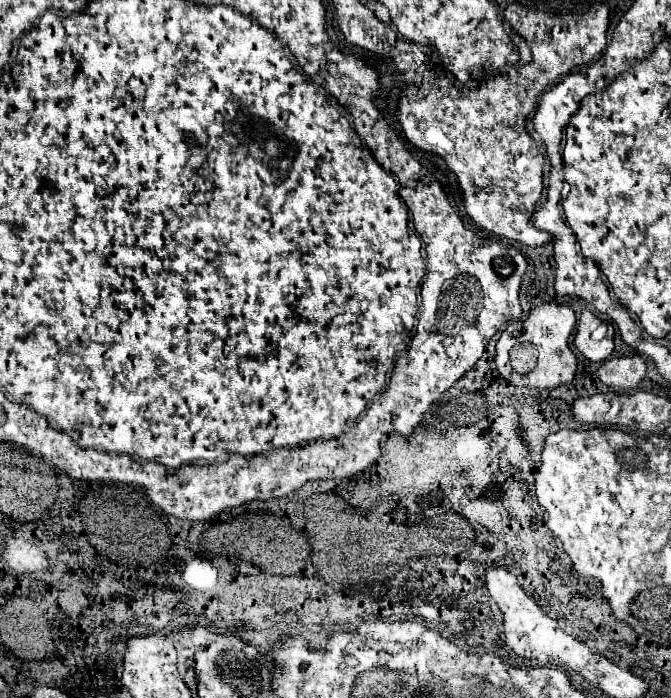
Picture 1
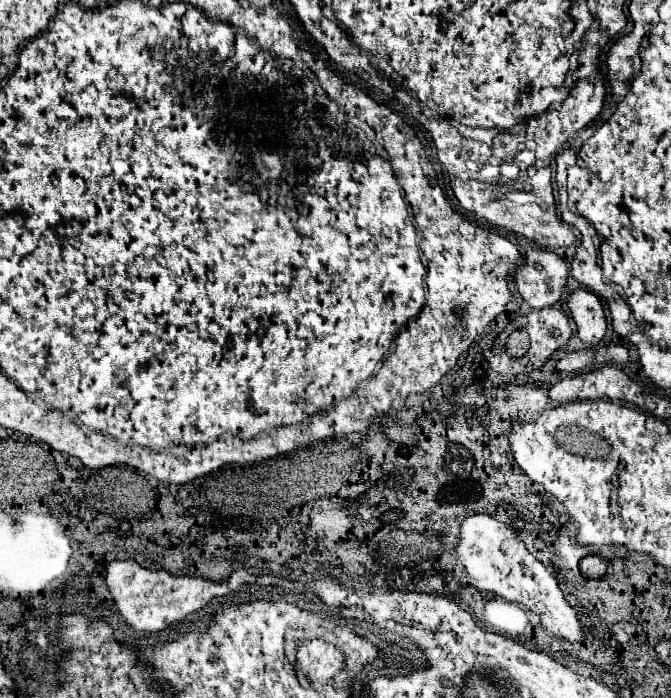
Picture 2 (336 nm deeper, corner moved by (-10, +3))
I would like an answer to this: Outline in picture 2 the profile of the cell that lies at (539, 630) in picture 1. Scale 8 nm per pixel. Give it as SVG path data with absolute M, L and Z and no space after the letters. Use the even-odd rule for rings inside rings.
M484 513L466 517L460 523L456 551L460 553L456 559L466 569L468 583L472 587L526 605L540 615L542 629L546 629L548 633L554 633L568 641L582 639L582 625L578 623L574 609L566 603L558 581L554 581L552 565L544 565L540 559L536 559L534 553L530 553L530 549L526 549L526 545L518 541L518 533L514 533L508 523ZM480 547L490 547L490 551L480 551Z

